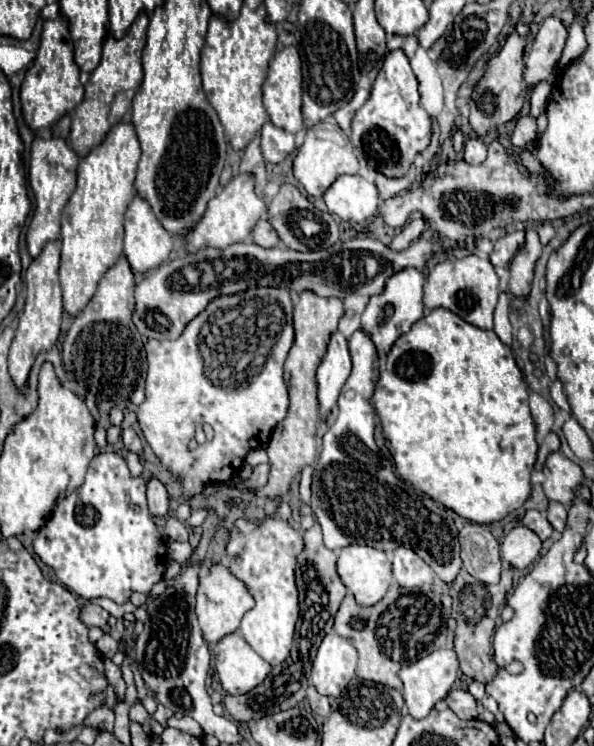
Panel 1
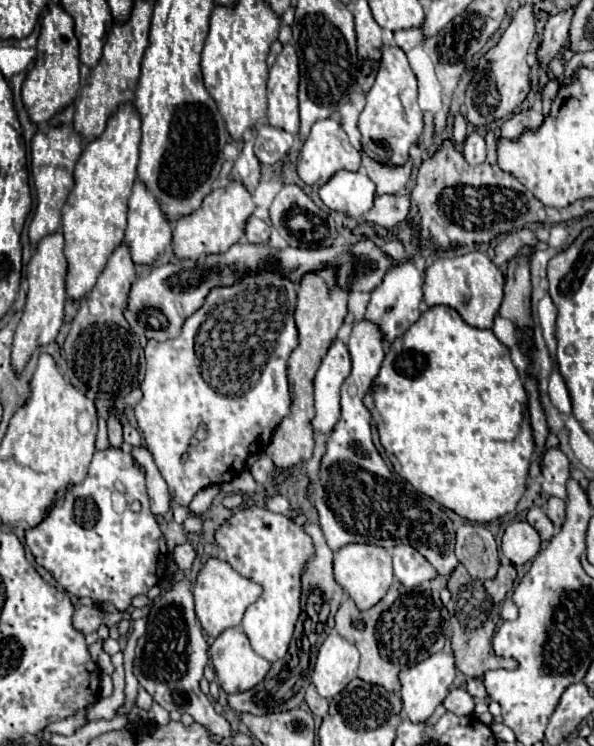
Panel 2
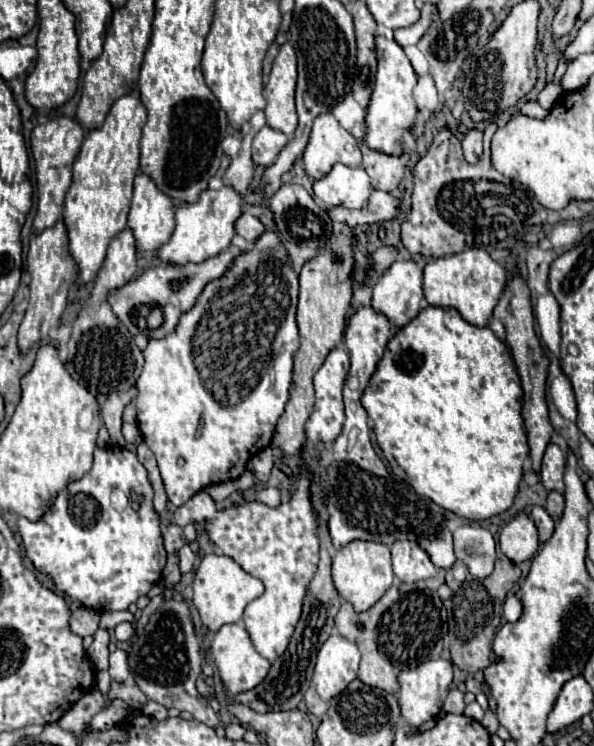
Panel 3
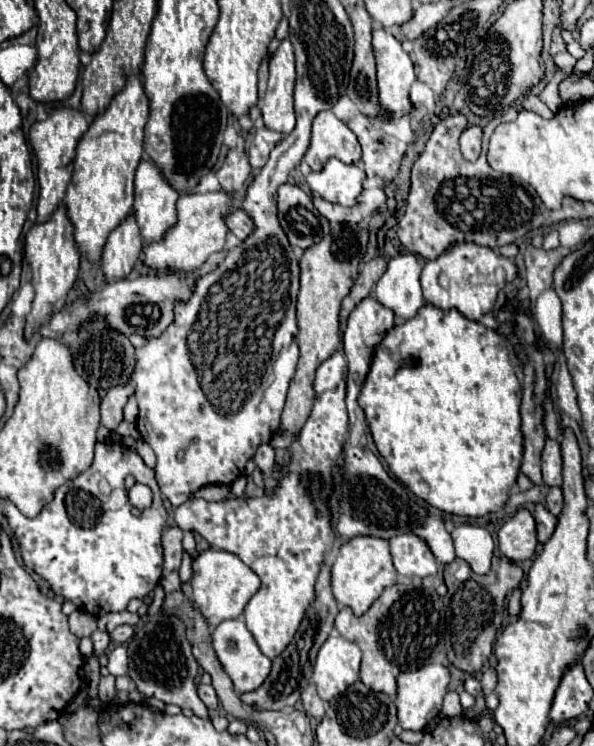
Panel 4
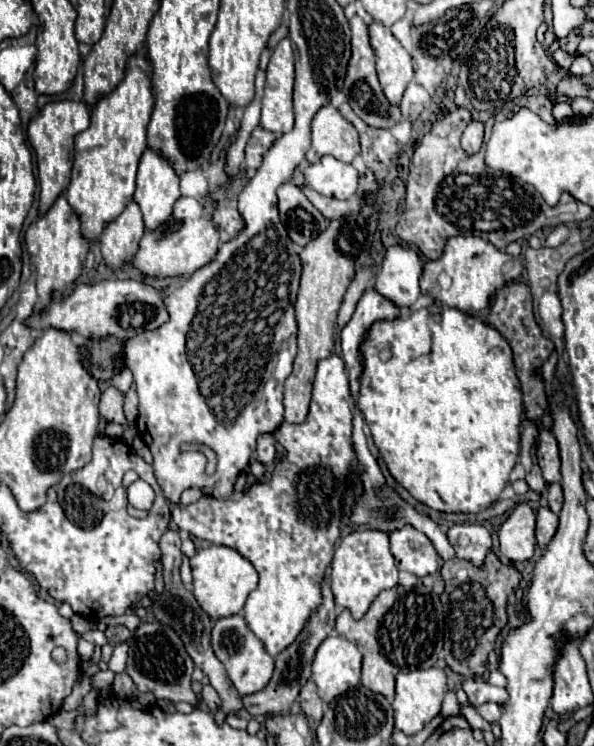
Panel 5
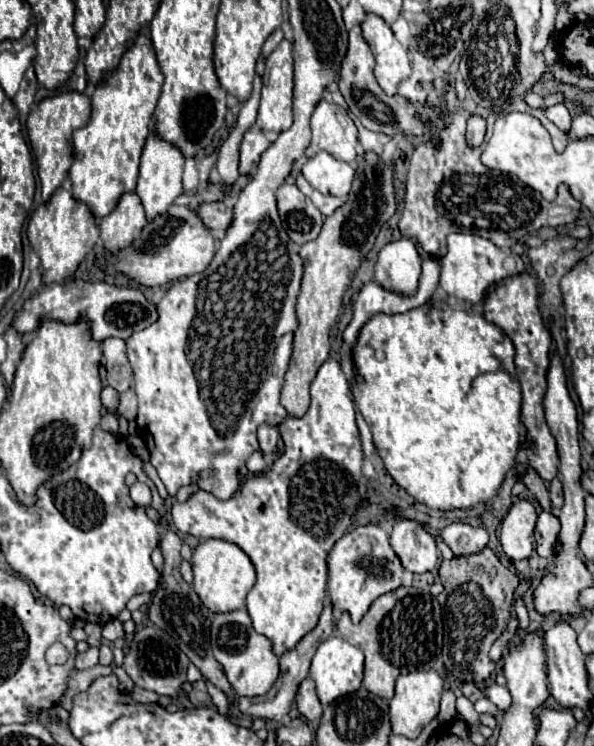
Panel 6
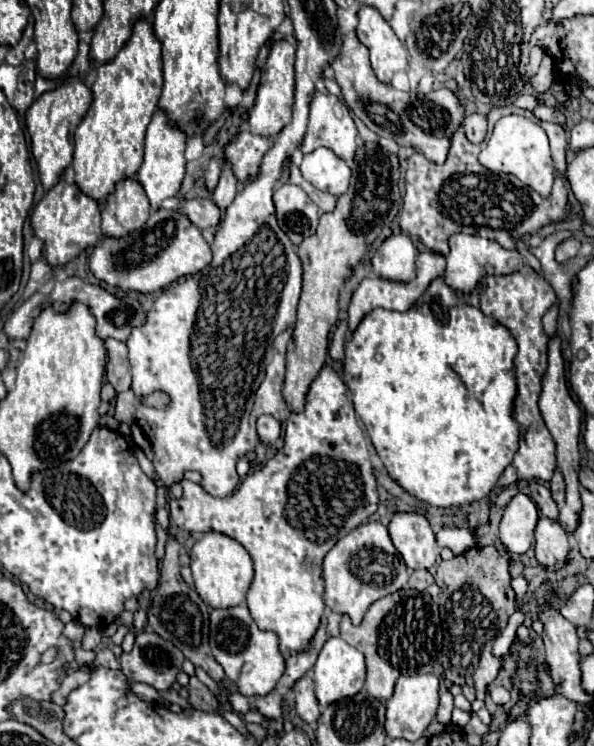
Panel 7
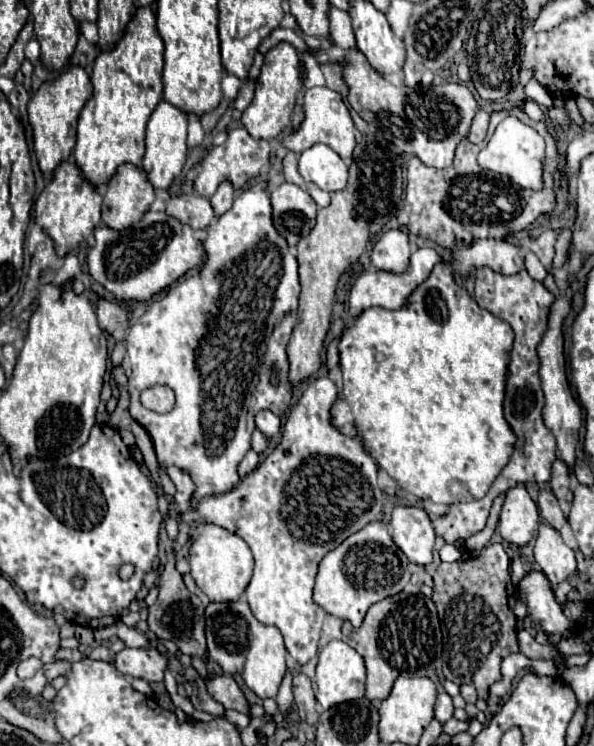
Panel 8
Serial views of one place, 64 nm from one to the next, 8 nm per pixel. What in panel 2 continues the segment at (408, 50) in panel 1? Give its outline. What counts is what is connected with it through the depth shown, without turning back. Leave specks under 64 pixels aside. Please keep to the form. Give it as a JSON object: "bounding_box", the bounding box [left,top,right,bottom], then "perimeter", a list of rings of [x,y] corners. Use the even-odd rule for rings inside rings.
{"bounding_box":[394,26,424,52],"perimeter":[[[422,26],[418,28],[408,28],[408,30],[398,30],[394,32],[394,44],[400,46],[404,52],[408,52],[410,48],[418,46],[424,38],[424,32],[422,32]]]}

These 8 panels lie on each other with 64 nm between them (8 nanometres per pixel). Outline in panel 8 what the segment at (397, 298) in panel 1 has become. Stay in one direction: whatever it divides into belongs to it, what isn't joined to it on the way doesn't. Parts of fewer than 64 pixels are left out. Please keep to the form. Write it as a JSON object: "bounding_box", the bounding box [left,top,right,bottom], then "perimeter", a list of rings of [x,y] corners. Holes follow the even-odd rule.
{"bounding_box":[370,228,410,270],"perimeter":[[[400,228],[386,230],[370,252],[370,262],[374,268],[380,270],[404,270],[404,262],[408,262],[410,246],[408,246],[408,234]]]}

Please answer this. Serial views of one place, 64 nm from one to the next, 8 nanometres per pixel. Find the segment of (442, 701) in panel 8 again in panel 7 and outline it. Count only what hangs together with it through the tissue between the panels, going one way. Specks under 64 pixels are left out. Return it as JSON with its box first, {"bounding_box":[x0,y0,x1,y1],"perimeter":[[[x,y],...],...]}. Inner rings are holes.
{"bounding_box":[436,688,452,724],"perimeter":[[[442,688],[440,690],[440,704],[438,704],[438,712],[436,712],[436,720],[442,722],[442,724],[448,724],[450,722],[450,714],[452,714],[452,694]]]}

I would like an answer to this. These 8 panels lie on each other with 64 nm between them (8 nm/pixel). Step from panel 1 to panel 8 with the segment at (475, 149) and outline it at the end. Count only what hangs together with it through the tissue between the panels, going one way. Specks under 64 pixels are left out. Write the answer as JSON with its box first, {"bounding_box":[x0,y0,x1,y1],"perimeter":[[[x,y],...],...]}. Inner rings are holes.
{"bounding_box":[468,110,490,144],"perimeter":[[[480,110],[472,122],[472,130],[468,134],[468,140],[474,142],[474,144],[482,144],[484,138],[486,138],[486,132],[488,132],[488,118],[490,114],[486,110]]]}

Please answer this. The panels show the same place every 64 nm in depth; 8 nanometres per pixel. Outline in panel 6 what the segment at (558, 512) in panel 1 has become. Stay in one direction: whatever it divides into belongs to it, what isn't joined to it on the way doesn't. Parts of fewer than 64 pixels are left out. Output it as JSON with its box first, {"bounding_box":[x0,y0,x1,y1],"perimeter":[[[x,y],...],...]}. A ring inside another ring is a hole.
{"bounding_box":[550,478,564,512],"perimeter":[[[554,478],[554,480],[550,482],[550,500],[552,500],[554,510],[558,512],[558,510],[562,508],[562,504],[564,504],[564,496],[562,496],[562,482],[560,482],[560,478]]]}

